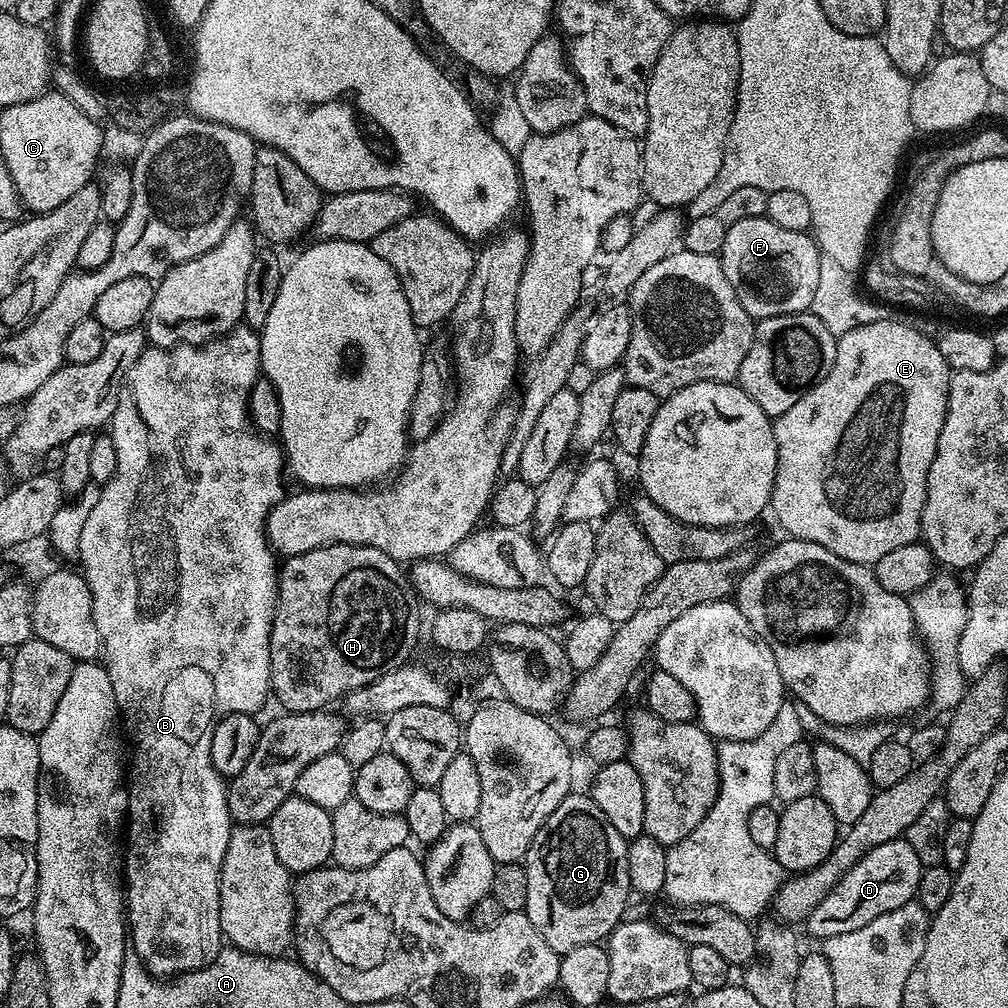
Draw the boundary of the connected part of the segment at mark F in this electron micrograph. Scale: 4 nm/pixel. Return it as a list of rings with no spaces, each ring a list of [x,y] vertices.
[[[763,215],[758,218],[742,218],[742,222],[734,222],[734,226],[730,226],[730,234],[726,234],[726,242],[720,248],[718,259],[730,286],[734,286],[734,294],[746,310],[746,314],[761,321],[771,316],[809,311],[814,290],[818,285],[821,255],[815,239],[808,232],[782,230],[782,226],[770,222],[767,216]]]

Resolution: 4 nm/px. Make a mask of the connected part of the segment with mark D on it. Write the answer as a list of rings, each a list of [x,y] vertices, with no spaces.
[[[907,839],[882,842],[882,846],[874,846],[854,865],[840,883],[810,913],[806,921],[808,932],[817,938],[834,934],[850,934],[850,930],[858,930],[866,926],[866,922],[874,922],[882,914],[890,914],[890,910],[898,910],[902,906],[913,903],[922,865],[918,854],[910,850]]]

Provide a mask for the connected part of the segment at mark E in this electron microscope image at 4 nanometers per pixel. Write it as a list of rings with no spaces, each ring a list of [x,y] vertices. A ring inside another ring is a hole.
[[[899,318],[870,322],[858,326],[849,333],[842,334],[836,341],[834,366],[830,366],[830,374],[817,380],[816,385],[786,414],[775,417],[772,429],[774,442],[778,450],[776,463],[776,481],[772,487],[772,502],[770,512],[776,515],[776,520],[785,528],[789,537],[814,542],[818,546],[826,546],[830,554],[838,554],[838,558],[846,558],[846,562],[874,566],[885,554],[898,550],[898,546],[910,546],[921,539],[920,523],[922,510],[926,502],[926,486],[930,474],[930,462],[934,462],[934,454],[938,450],[938,436],[942,434],[942,424],[946,422],[948,406],[948,383],[952,381],[952,372],[946,358],[942,358],[942,350],[935,339],[923,336],[916,328],[903,324]]]

